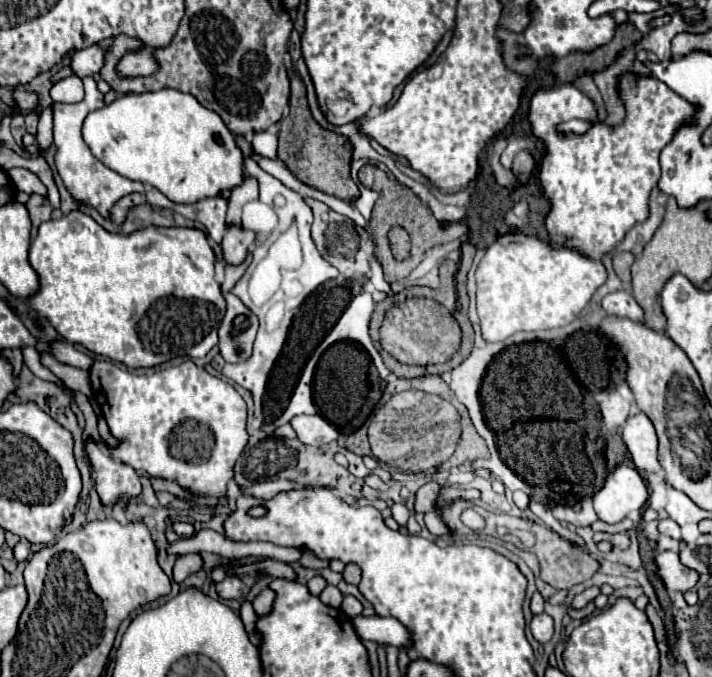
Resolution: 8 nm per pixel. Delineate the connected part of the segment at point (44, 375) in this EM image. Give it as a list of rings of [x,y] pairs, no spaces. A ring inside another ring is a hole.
[[[22,348],[22,354],[24,354],[24,362],[26,362],[26,366],[28,366],[38,378],[42,378],[42,380],[50,380],[50,382],[56,382],[56,384],[62,386],[62,382],[60,382],[48,368],[44,368],[44,366],[40,364],[40,356],[38,356],[36,348]]]

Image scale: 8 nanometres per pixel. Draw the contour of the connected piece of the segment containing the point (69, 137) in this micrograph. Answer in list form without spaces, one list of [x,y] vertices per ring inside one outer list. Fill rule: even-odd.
[[[84,78],[84,90],[86,96],[82,102],[78,104],[52,104],[52,114],[54,114],[54,164],[56,170],[66,186],[66,190],[70,192],[70,196],[78,202],[78,204],[88,204],[94,210],[98,210],[100,216],[104,216],[106,220],[110,218],[110,208],[124,196],[132,194],[132,192],[144,192],[144,184],[142,182],[134,182],[128,180],[120,174],[116,174],[114,170],[106,168],[102,162],[98,162],[94,158],[94,154],[90,152],[90,148],[86,146],[86,142],[82,140],[82,122],[86,118],[88,112],[98,110],[104,106],[104,96],[98,92],[96,82],[92,78]]]

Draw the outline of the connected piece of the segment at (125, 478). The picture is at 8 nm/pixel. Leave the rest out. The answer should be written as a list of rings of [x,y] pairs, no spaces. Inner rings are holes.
[[[92,440],[86,444],[86,454],[92,462],[92,470],[96,476],[96,490],[104,506],[112,504],[126,506],[130,496],[140,494],[140,478],[132,466],[116,462],[106,450],[102,450]]]

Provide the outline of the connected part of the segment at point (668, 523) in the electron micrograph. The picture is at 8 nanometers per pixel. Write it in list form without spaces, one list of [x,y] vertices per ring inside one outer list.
[[[670,518],[660,520],[660,522],[658,522],[658,530],[660,530],[660,534],[664,534],[664,536],[670,536],[670,538],[674,538],[674,540],[680,540],[680,526],[678,526],[674,520],[670,520]]]

